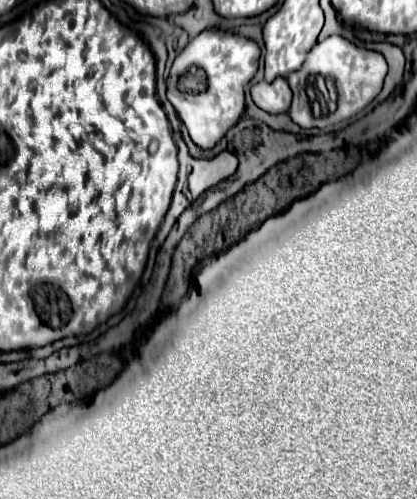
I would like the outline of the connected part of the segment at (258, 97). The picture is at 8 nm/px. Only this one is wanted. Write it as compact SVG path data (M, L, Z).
M278 77L274 83L260 81L252 87L250 93L252 93L254 103L266 113L278 115L278 113L286 113L290 109L292 91L290 91L286 79L282 79L282 77Z

